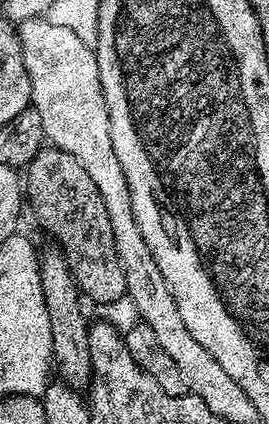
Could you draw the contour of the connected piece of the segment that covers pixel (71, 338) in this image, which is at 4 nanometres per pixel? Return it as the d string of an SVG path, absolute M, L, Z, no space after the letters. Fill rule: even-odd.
M51 245L48 246L48 251L45 250L39 256L39 272L41 273L41 293L45 293L45 309L49 313L49 333L53 333L53 349L51 350L51 357L54 363L54 366L57 368L57 375L59 371L58 378L62 380L62 382L67 383L71 387L76 389L83 389L88 386L91 382L91 366L89 365L89 333L87 332L89 326L89 318L87 319L87 315L83 312L83 307L79 304L79 299L81 300L81 292L79 290L79 286L75 283L75 278L69 273L69 269L67 268L67 262L63 259L63 252L59 250L58 247Z

